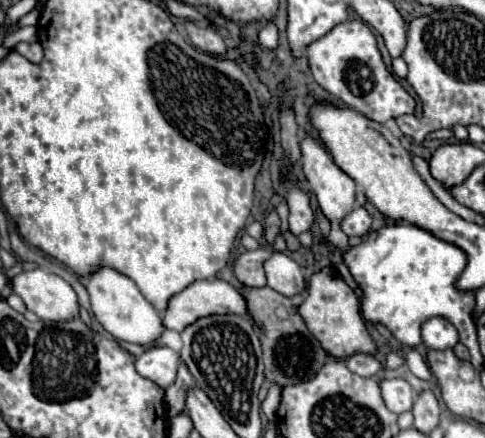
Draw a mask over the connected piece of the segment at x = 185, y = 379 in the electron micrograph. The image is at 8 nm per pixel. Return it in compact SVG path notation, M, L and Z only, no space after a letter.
M181 361L179 373L177 373L177 381L173 383L173 387L169 387L165 391L165 401L167 401L169 417L175 417L175 415L179 415L185 409L185 397L187 397L187 391L191 387L193 387L193 377L189 375L185 363Z

